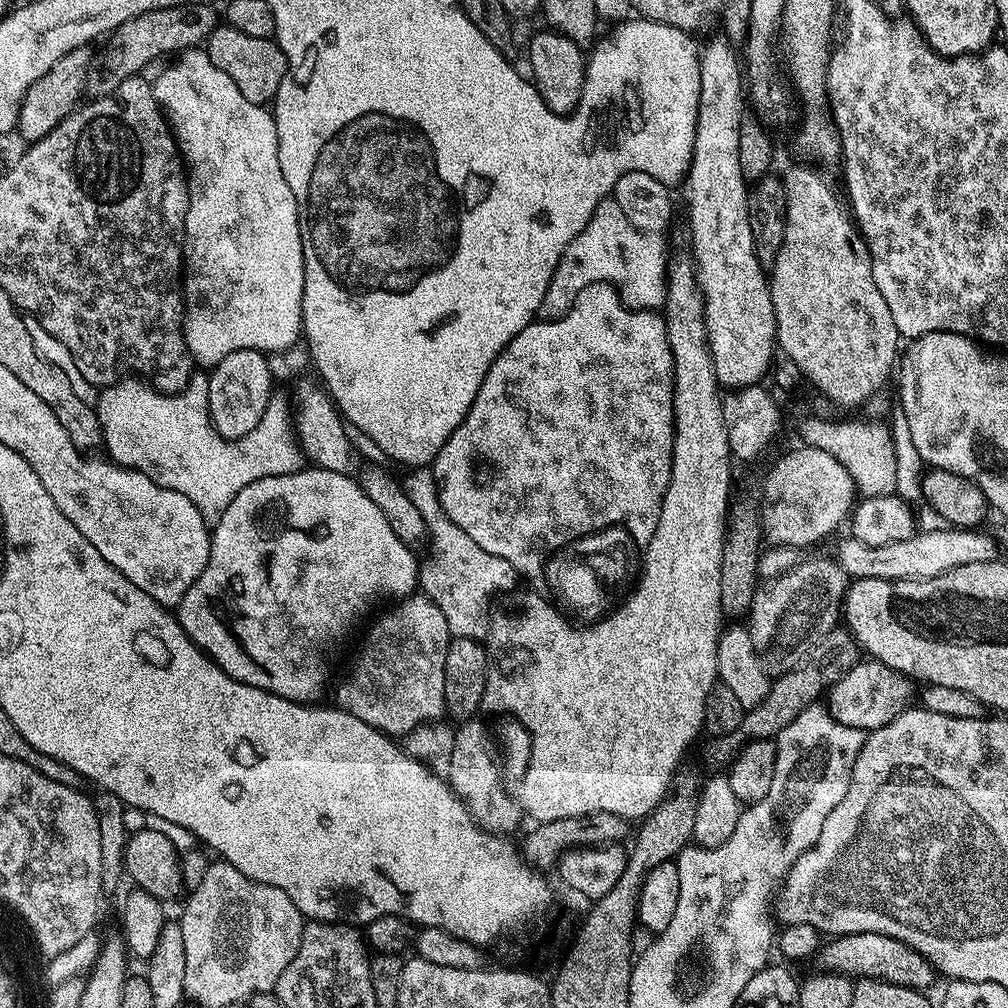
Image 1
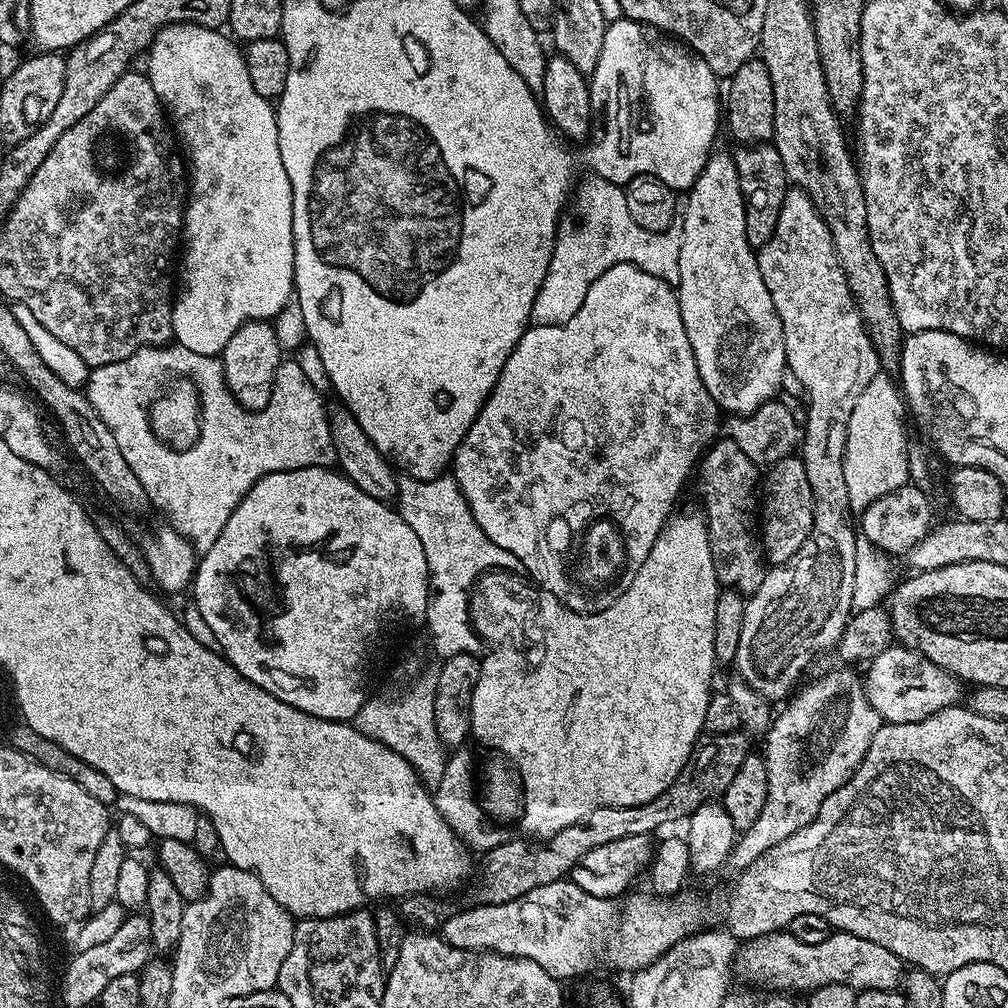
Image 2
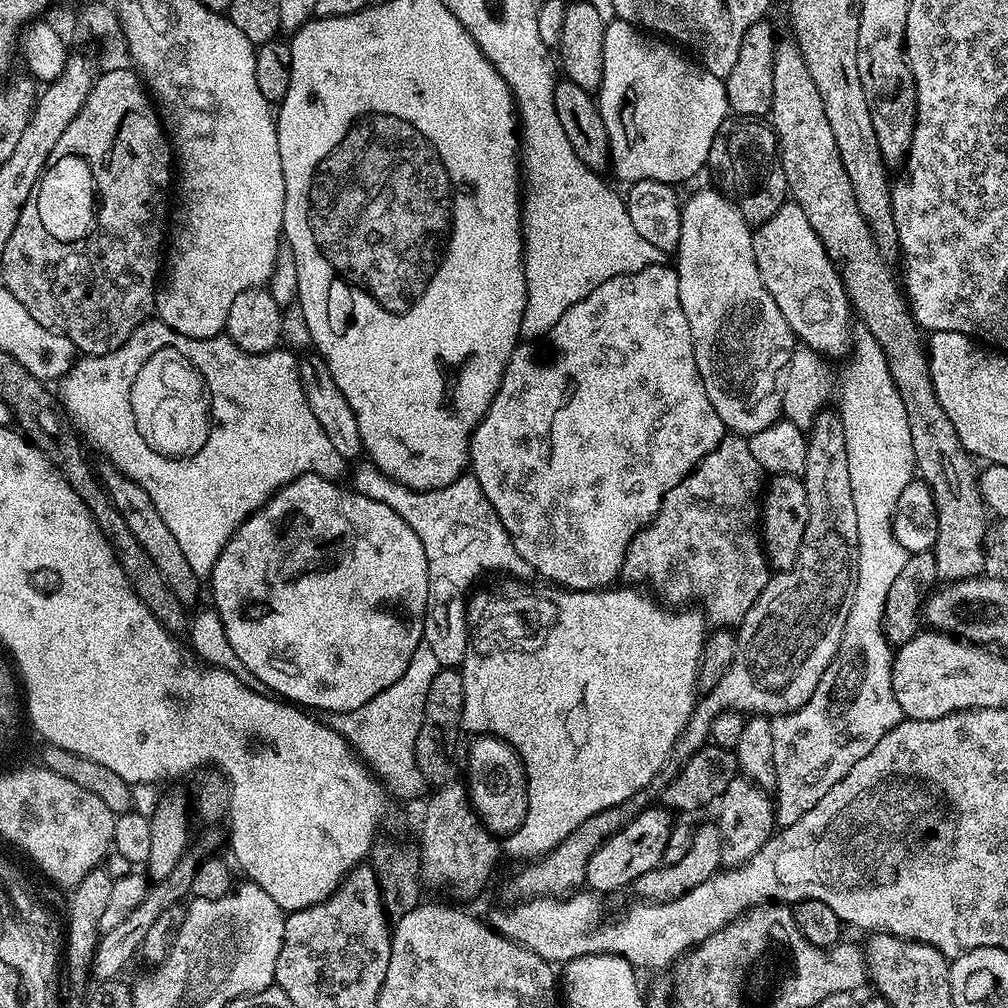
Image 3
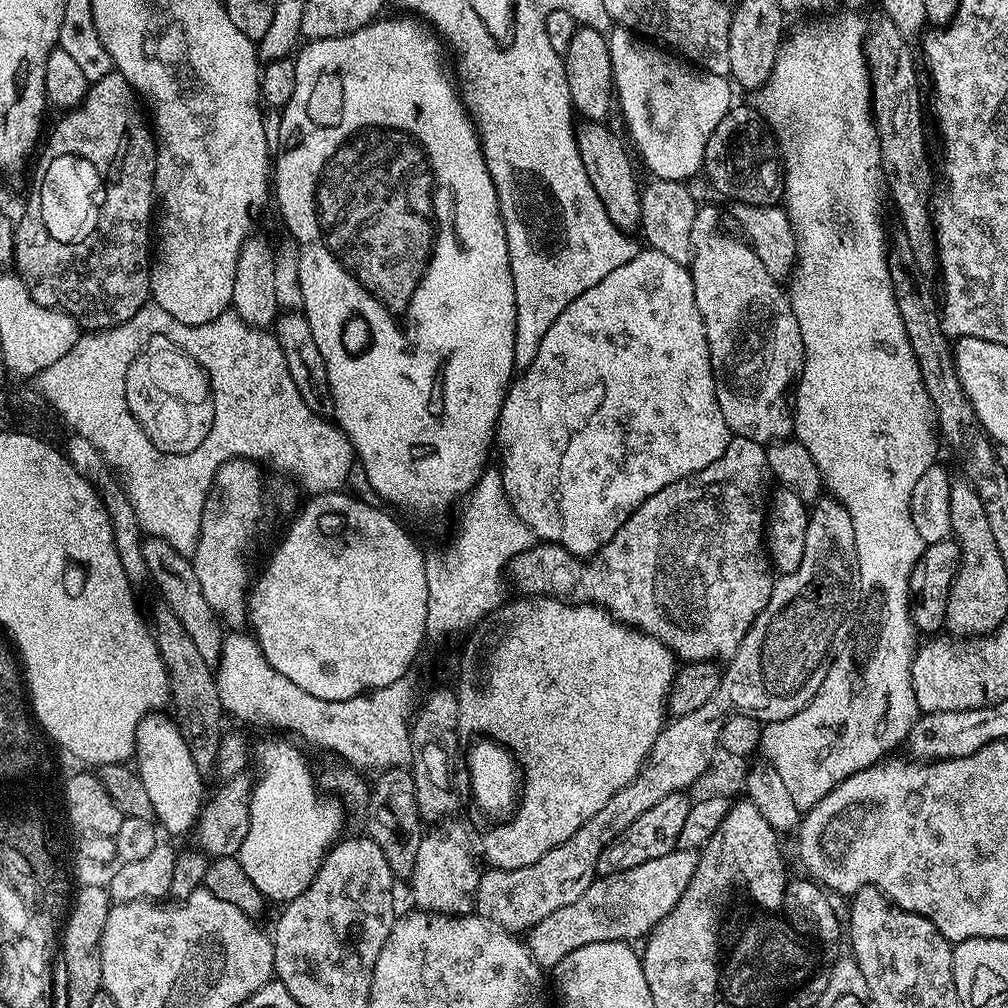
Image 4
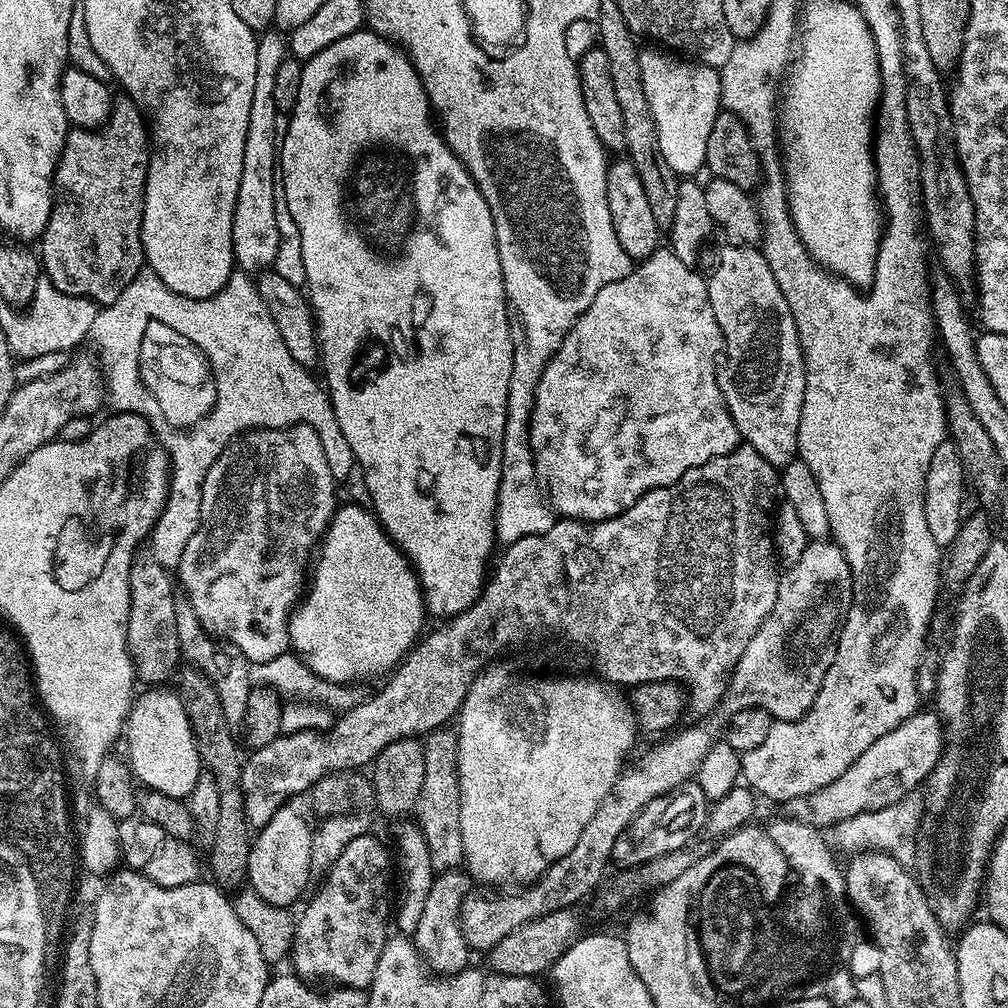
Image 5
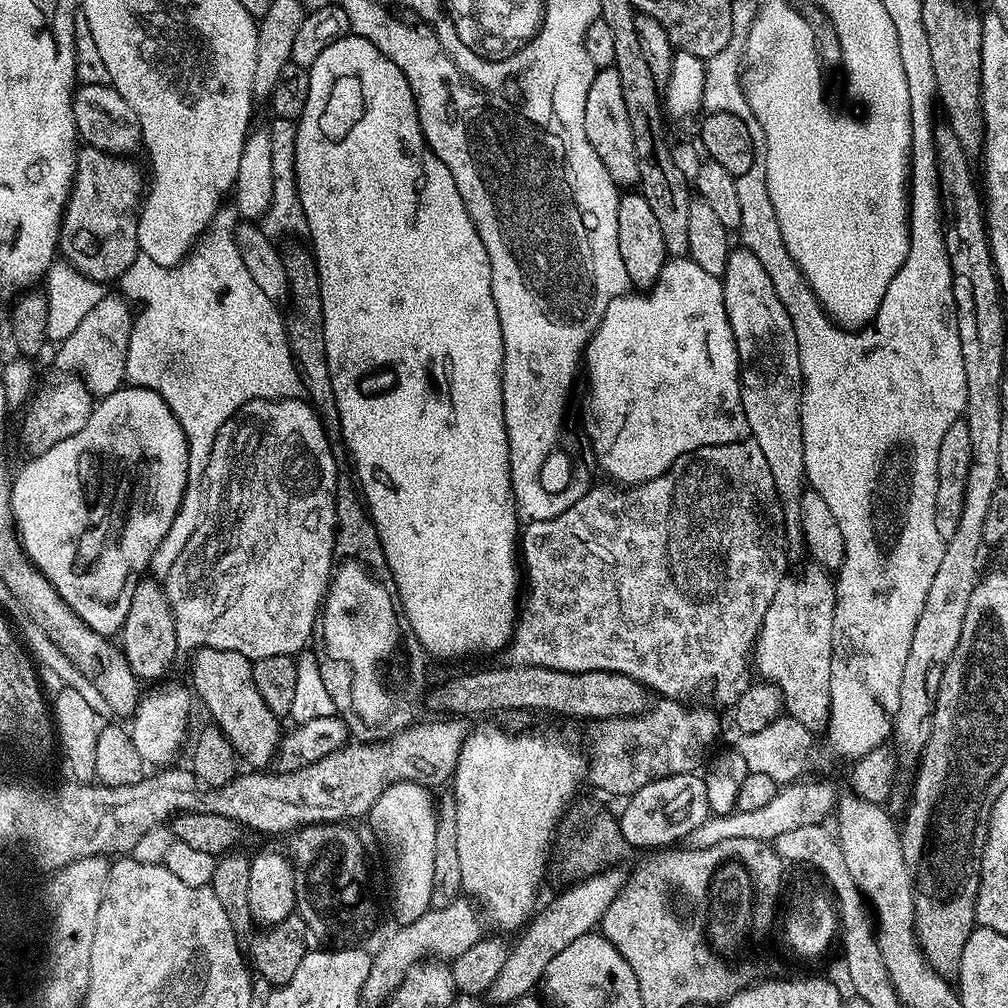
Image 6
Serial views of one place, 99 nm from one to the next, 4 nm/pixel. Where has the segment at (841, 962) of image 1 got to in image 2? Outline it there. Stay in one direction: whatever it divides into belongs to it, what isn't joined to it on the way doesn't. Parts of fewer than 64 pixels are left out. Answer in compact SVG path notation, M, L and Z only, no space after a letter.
M787 930L755 936L738 952L738 976L749 980L751 987L768 994L807 994L822 986L841 984L857 990L896 990L906 975L906 965L890 950L870 942L870 938L858 938L858 934L833 931L826 942L818 946L806 946L798 942Z

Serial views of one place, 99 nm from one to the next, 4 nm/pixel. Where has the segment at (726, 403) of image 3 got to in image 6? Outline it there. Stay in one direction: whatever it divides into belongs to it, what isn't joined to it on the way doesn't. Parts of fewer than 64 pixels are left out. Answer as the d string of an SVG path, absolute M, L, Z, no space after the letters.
M736 246L728 253L728 265L722 277L724 286L724 305L726 306L726 314L730 322L730 330L734 334L734 342L738 350L738 358L740 359L740 397L742 398L742 410L746 410L746 422L748 423L748 431L751 439L758 442L762 454L766 457L766 463L770 466L770 474L774 474L774 486L776 493L780 499L780 511L784 522L784 538L787 551L791 557L796 558L799 552L803 551L804 535L802 534L801 518L802 518L802 494L806 490L806 473L804 470L804 443L802 442L802 426L800 425L800 392L801 392L801 374L798 354L798 338L795 337L794 326L791 322L791 316L786 310L786 306L776 293L776 284L771 280L770 274L767 273L764 261L759 260L749 248Z

